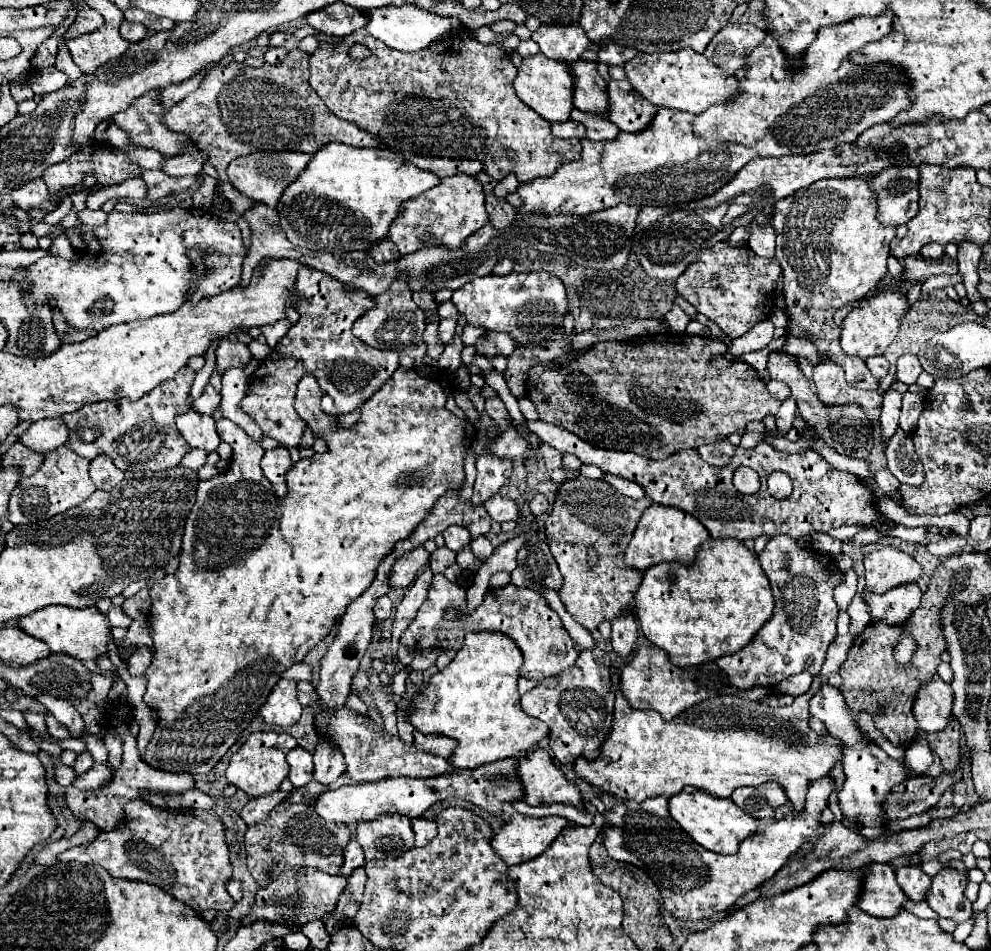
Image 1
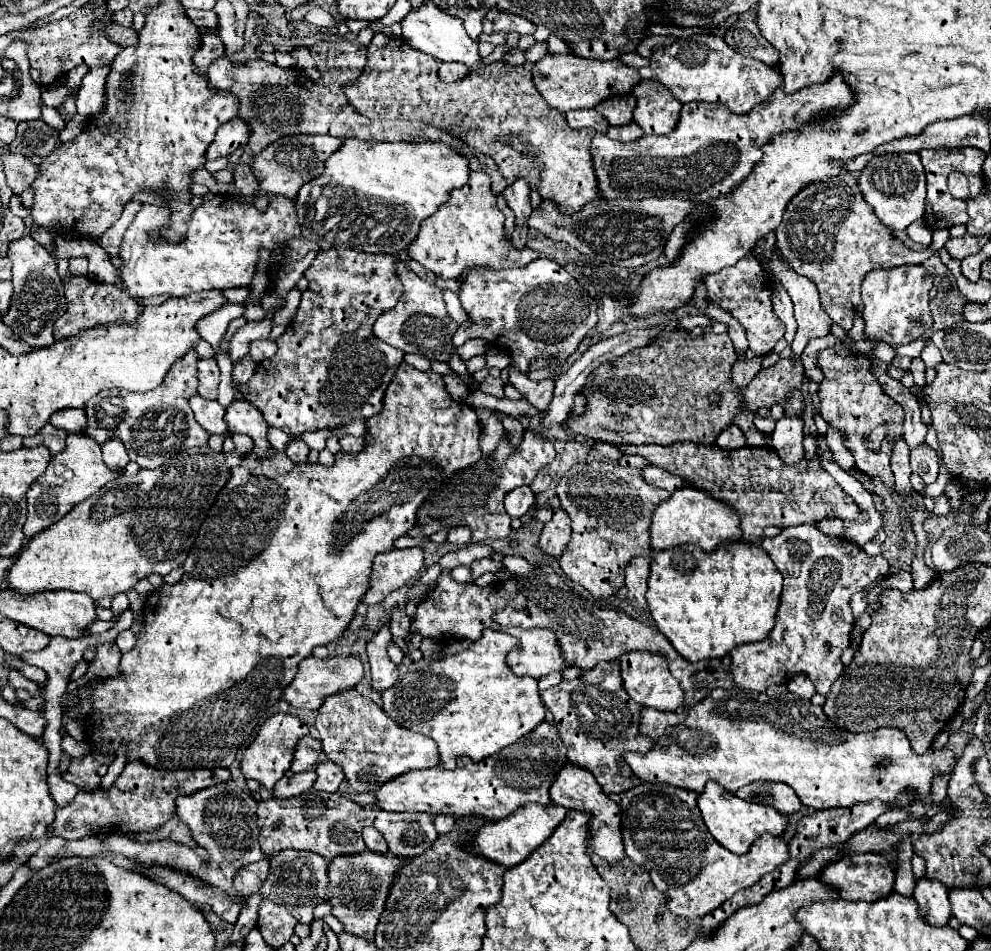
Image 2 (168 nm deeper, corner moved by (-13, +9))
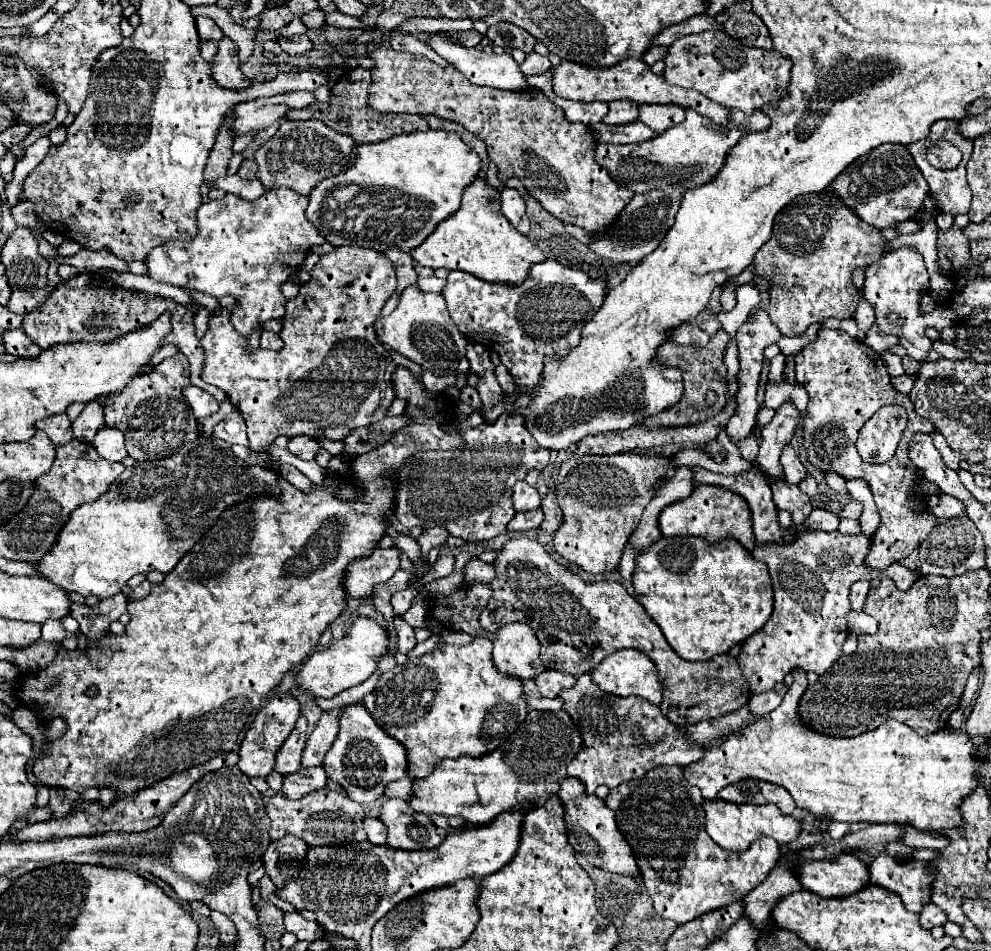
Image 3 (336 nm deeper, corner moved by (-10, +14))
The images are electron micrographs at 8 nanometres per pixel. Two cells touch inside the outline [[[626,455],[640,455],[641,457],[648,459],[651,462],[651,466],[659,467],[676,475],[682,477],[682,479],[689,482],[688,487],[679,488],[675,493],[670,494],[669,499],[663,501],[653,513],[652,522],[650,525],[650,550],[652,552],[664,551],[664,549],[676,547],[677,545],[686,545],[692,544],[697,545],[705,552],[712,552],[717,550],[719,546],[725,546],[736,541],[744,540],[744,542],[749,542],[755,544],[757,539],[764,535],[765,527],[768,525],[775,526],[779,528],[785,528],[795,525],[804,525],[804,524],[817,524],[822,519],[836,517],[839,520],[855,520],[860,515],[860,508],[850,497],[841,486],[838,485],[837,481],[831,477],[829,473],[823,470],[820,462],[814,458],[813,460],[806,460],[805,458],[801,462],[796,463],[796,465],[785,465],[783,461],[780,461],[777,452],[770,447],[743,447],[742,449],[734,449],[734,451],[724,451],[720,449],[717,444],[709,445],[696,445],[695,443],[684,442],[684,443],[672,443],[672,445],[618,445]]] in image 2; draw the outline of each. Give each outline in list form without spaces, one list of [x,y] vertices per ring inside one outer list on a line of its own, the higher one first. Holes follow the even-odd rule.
[[[672,443],[672,445],[618,445],[626,455],[640,455],[659,467],[687,480],[689,485],[714,500],[723,501],[735,509],[740,518],[742,540],[755,544],[768,525],[785,528],[795,525],[817,524],[822,519],[855,520],[860,508],[837,481],[823,470],[814,458],[805,458],[796,465],[785,465],[770,447],[743,447],[724,451],[717,444]]]
[[[689,485],[670,494],[669,499],[655,509],[650,525],[650,550],[659,552],[677,545],[692,544],[705,552],[712,552],[719,546],[741,541],[742,536],[740,518],[735,509]]]

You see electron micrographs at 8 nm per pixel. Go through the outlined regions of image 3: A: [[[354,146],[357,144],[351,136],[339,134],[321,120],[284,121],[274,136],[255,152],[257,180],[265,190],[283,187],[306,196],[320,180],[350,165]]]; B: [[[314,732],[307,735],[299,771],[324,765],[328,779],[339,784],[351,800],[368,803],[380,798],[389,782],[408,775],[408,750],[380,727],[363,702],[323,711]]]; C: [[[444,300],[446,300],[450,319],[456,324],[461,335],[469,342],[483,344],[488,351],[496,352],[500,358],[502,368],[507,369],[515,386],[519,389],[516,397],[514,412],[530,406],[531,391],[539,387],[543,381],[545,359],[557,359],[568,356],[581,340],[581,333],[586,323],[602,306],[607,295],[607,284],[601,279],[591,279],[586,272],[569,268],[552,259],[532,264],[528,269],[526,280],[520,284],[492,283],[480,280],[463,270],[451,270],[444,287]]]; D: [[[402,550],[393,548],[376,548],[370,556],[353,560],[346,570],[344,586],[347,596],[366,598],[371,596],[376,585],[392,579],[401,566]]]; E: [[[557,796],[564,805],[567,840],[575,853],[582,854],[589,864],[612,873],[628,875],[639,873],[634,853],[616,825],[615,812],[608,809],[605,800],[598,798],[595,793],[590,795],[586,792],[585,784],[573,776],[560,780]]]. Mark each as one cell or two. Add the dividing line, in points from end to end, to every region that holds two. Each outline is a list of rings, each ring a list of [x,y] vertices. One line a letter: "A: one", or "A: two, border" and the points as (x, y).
A: one
B: two, border (339, 710), (337, 712), (338, 728), (331, 745), (323, 757), (323, 764)
C: one
D: one
E: one

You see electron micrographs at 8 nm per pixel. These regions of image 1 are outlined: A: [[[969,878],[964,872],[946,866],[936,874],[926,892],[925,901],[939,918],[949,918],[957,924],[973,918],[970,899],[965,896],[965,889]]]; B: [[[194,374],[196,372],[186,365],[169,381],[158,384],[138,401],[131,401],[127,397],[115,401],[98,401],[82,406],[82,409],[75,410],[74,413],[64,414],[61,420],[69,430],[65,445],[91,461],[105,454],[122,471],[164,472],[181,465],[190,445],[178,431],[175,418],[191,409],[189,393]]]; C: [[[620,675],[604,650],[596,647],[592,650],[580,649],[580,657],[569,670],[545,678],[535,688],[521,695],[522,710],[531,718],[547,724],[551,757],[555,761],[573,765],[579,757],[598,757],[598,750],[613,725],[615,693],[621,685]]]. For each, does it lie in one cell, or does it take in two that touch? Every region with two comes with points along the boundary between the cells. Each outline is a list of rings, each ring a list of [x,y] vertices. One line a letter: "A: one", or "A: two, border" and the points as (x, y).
A: one
B: one
C: one

